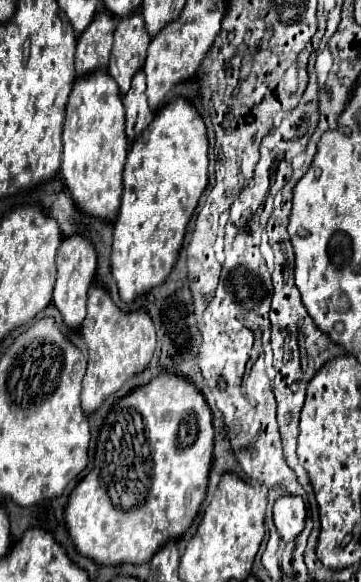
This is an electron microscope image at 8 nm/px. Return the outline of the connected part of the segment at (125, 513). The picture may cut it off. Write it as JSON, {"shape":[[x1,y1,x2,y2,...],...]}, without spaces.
{"shape":[[159,372,151,382,123,396,105,418,93,470,77,484,65,506,69,534,83,556,99,564,145,564,171,538,181,538,197,516,205,496,213,458,211,410,199,388,185,376]]}

